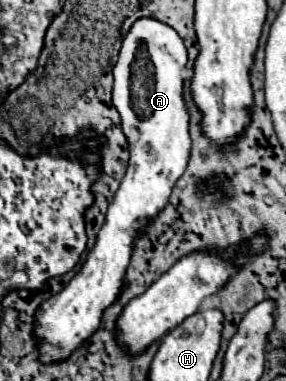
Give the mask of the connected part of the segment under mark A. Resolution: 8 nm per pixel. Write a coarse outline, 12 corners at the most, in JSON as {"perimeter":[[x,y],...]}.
{"perimeter":[[140,17],[114,65],[126,177],[82,271],[36,311],[60,361],[116,299],[186,171],[182,37]]}

